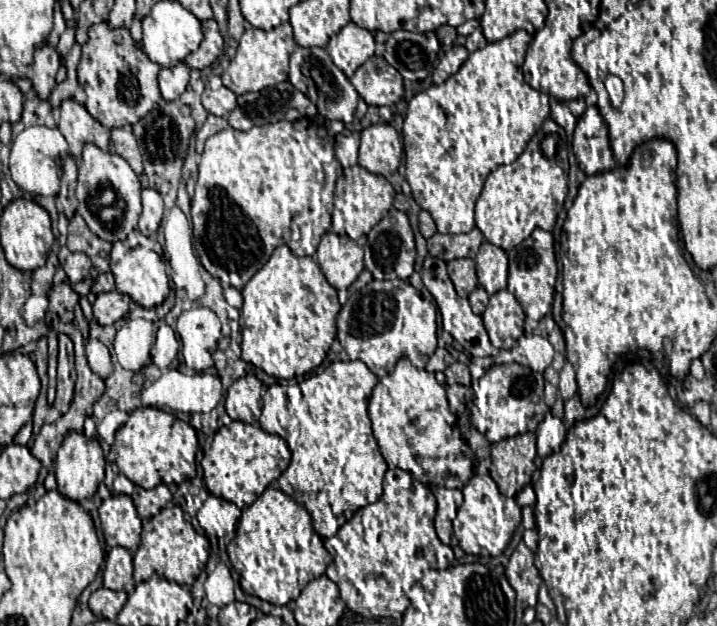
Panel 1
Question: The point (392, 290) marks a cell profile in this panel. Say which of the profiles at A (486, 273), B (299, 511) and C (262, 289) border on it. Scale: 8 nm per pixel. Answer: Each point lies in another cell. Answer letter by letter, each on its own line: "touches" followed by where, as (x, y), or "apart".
A: apart
B: apart
C: touches (336, 322)

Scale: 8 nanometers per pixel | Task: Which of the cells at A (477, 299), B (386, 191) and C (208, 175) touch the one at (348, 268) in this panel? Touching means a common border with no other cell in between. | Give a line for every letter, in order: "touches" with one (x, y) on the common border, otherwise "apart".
A: apart
B: touches (343, 235)
C: touches (319, 241)

